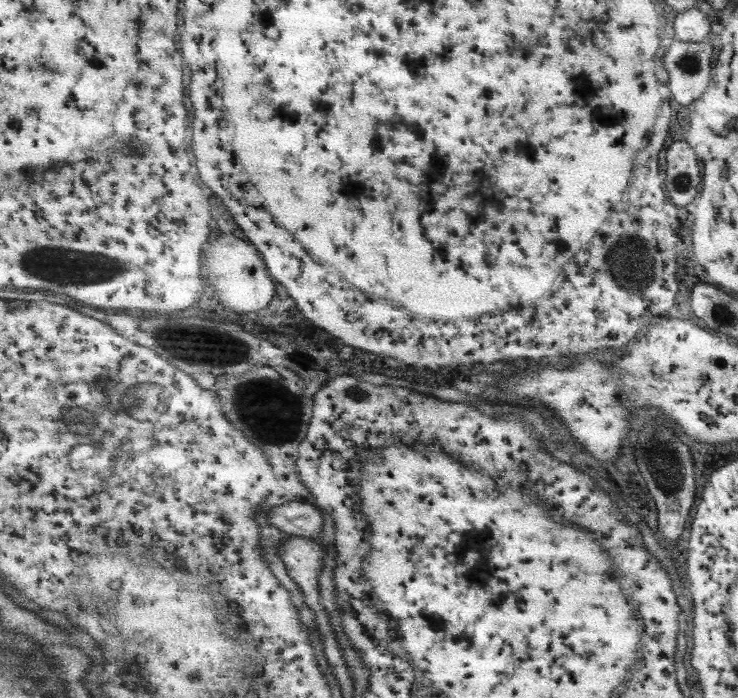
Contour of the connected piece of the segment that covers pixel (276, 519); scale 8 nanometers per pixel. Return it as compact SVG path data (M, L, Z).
M291 502L273 507L269 514L270 523L295 537L315 538L323 532L325 518L319 508L303 502Z

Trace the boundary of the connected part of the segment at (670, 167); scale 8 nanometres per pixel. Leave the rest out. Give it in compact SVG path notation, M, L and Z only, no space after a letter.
M671 142L667 148L667 168L665 168L665 192L671 204L685 206L699 190L699 168L693 150L683 142Z

